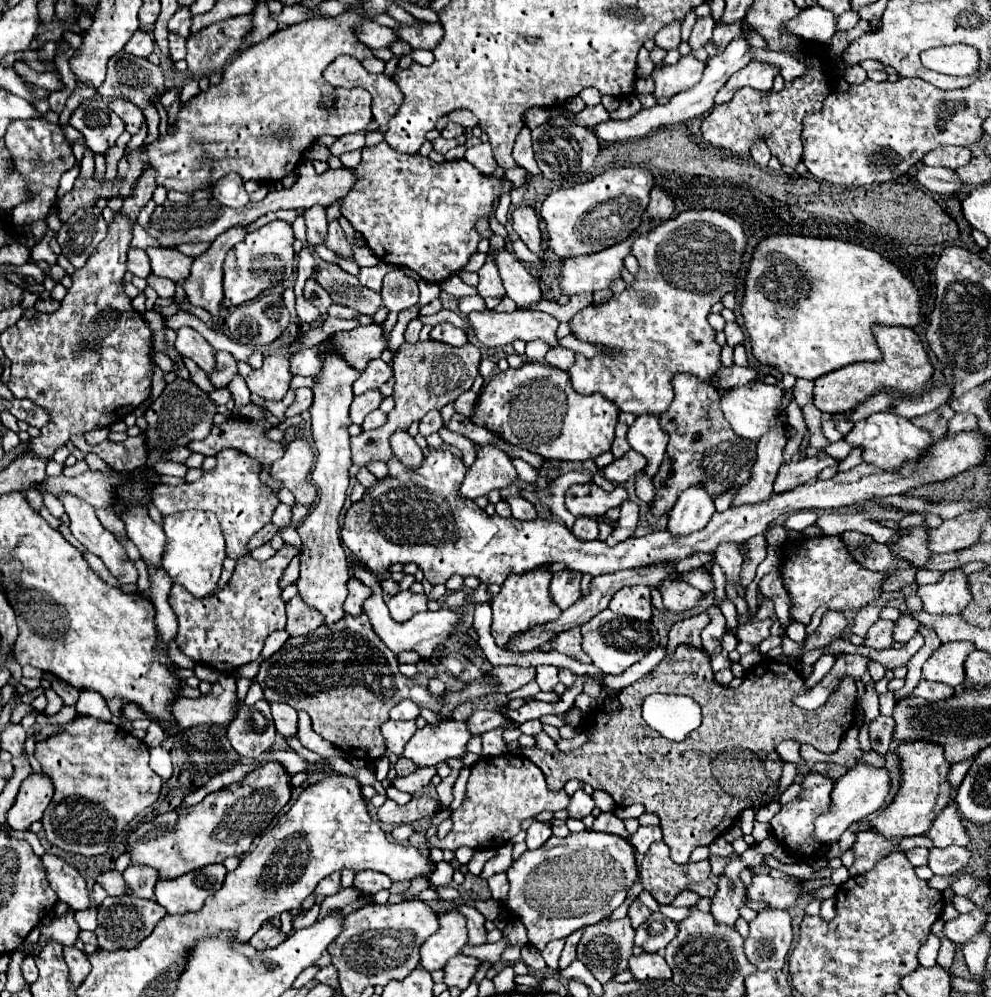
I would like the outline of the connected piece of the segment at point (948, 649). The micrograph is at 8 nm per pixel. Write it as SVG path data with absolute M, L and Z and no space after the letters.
M968 641L942 643L922 667L922 677L926 681L940 681L950 687L964 683L964 659L974 651Z

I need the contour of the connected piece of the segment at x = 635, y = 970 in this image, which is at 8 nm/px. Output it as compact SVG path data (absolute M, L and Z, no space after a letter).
M642 953L642 955L632 955L630 957L630 971L634 979L644 981L644 979L670 979L672 971L666 965L664 957L660 953Z

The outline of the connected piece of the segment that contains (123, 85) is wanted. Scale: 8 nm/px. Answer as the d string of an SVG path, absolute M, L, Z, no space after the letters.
M118 51L108 61L108 73L106 73L104 83L98 89L98 95L134 101L134 105L138 105L142 109L142 113L146 117L146 123L148 123L148 135L142 143L142 149L146 149L146 145L150 145L150 141L154 141L154 137L158 137L158 123L160 123L160 115L158 115L158 109L156 109L156 103L152 103L152 97L162 95L164 91L166 91L164 73L162 73L160 65L154 65L144 57L126 57L126 53Z

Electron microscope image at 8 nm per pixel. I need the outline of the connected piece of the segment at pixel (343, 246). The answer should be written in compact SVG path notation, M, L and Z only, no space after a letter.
M336 219L328 223L326 247L332 249L332 251L336 251L336 253L340 253L340 255L344 255L344 257L348 257L348 259L352 259L350 245L348 245L348 241L346 241L346 237L344 237L344 231L342 231L342 227L340 227L340 223L338 223Z

